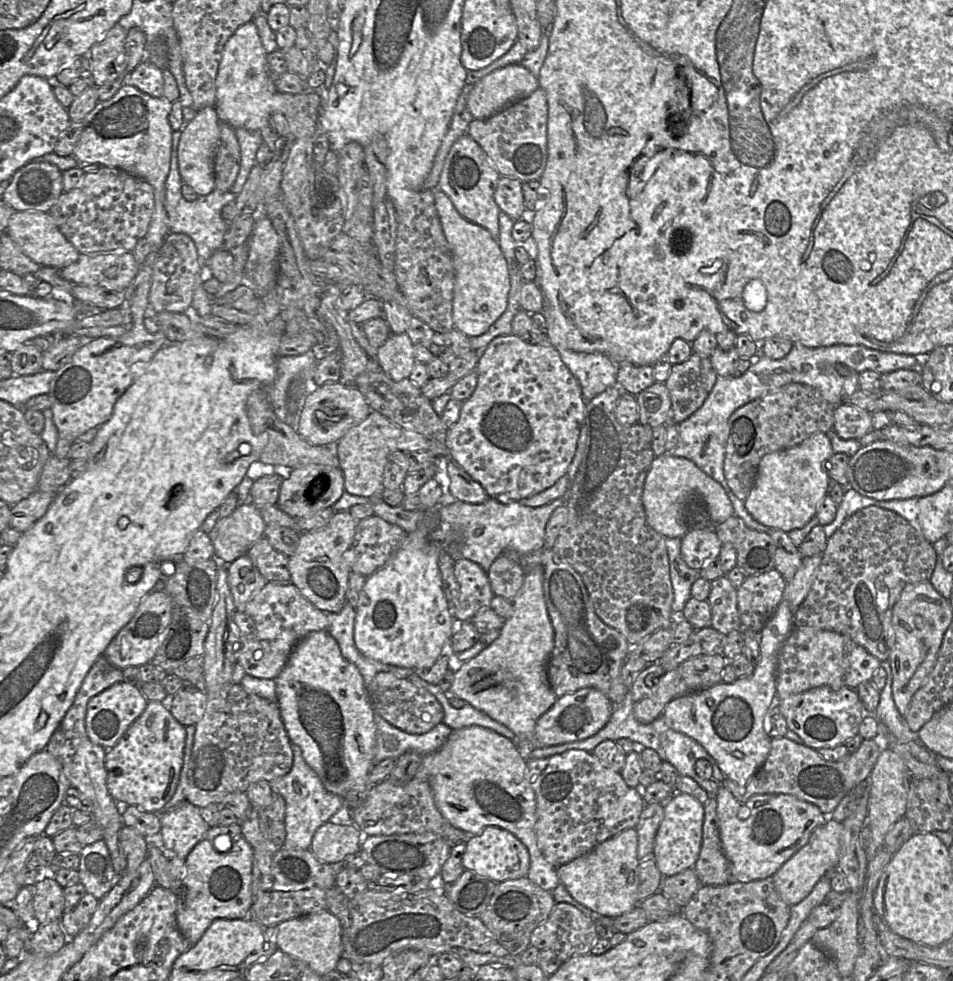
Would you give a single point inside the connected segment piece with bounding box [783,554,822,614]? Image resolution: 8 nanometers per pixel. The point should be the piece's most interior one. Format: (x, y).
(796, 590)

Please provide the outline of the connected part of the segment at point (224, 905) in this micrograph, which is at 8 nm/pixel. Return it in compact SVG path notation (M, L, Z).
M232 836L232 848L228 852L219 852L209 840L206 838L200 840L189 852L185 859L185 876L181 881L176 881L176 919L178 928L188 942L195 944L210 926L213 920L217 918L225 919L241 919L250 915L250 909L253 904L253 893L251 890L252 883L252 863L253 863L253 848L243 836Z

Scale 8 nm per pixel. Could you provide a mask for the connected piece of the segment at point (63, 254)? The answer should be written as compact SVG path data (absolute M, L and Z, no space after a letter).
M15 211L9 220L6 232L22 252L42 267L57 270L77 261L80 253L61 233L49 212Z

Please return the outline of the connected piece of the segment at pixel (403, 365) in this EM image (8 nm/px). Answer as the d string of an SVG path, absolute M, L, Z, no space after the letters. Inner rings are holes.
M407 333L391 334L377 349L377 359L383 372L394 381L409 378L417 363L415 346Z

